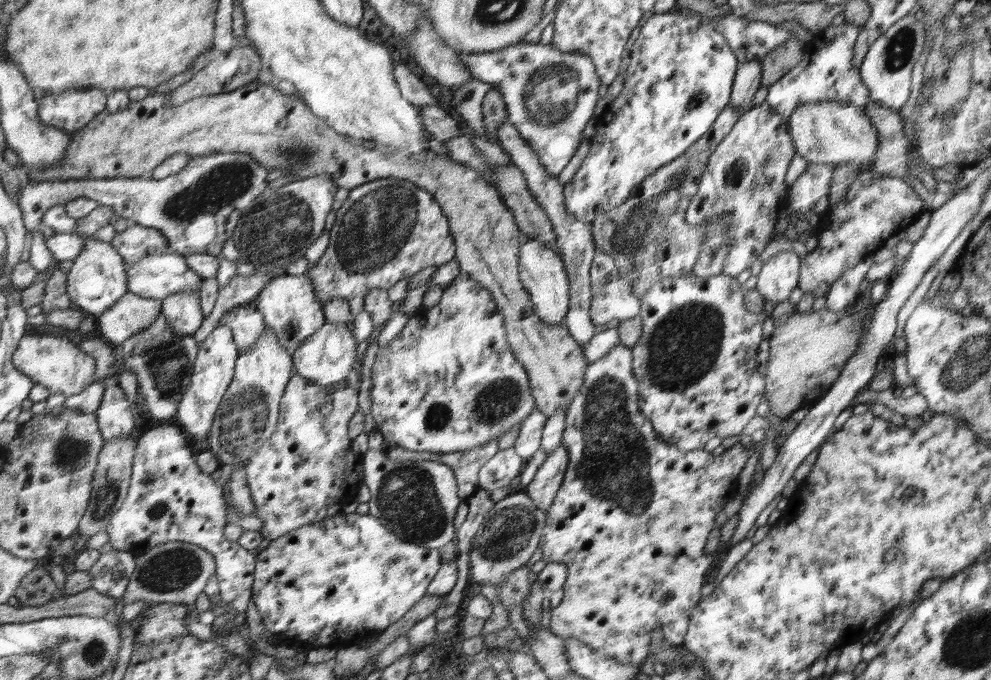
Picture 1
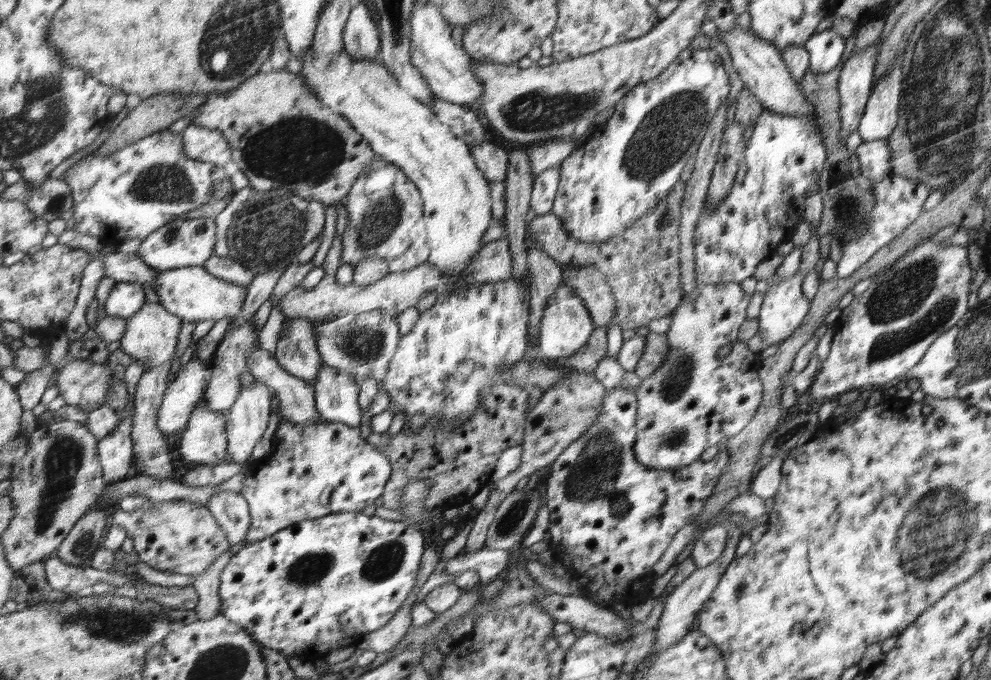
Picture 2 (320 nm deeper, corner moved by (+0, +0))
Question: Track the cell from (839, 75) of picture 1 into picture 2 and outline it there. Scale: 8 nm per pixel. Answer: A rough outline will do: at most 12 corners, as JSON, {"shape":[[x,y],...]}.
{"shape":[[834,28],[803,44],[819,76],[840,62],[844,41]]}

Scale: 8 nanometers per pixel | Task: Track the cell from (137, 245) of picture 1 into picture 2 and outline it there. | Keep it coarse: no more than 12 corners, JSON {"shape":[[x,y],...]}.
{"shape":[[212,218],[175,220],[136,256],[158,271],[202,267],[214,254]]}

